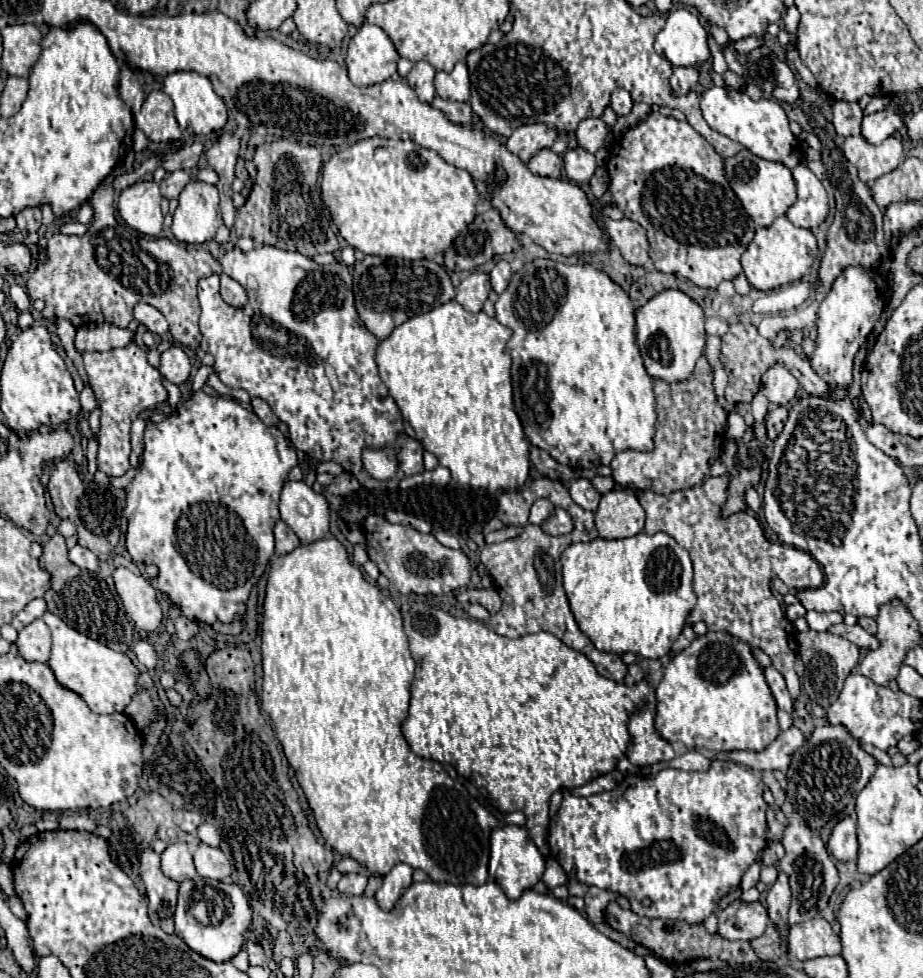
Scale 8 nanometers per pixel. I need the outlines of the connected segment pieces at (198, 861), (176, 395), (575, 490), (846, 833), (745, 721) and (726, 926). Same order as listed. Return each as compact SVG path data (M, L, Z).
M200 844L196 848L194 866L202 878L214 878L222 882L228 882L232 872L232 864L226 858L226 854L220 848L212 848L208 844Z
M162 378L162 384L164 384L164 388L168 390L168 404L170 404L170 408L176 408L176 404L180 402L180 388L177 385L172 384L172 382L168 382L168 380L164 380Z
M584 478L574 480L569 485L569 494L578 506L582 506L584 510L596 512L601 494L594 488L589 480Z
M844 816L840 822L834 824L830 840L828 840L828 850L838 860L844 860L844 862L856 860L856 854L858 854L856 824L850 816Z
M706 632L696 638L688 648L672 658L664 668L664 676L656 686L656 732L670 744L682 742L688 750L714 750L714 752L732 752L732 750L764 750L780 732L776 720L776 702L762 676L758 662L752 656L752 648L738 638L724 632Z
M734 900L726 910L718 912L718 934L726 940L754 940L768 926L766 908L760 902Z

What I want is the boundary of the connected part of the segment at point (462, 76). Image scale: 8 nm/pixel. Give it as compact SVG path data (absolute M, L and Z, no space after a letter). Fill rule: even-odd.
M458 62L450 74L448 72L438 72L436 80L434 80L434 86L436 86L436 92L438 92L440 98L466 102L470 98L468 66L464 62Z

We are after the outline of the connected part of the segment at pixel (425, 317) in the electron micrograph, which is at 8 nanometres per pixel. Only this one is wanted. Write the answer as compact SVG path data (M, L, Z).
M450 300L396 326L394 332L382 340L376 350L380 378L386 384L390 396L396 400L402 416L414 428L416 440L422 442L424 450L432 452L440 466L452 472L452 480L458 484L484 488L490 492L522 486L530 470L530 444L524 438L522 424L514 412L512 402L512 360L506 350L510 336L510 328L502 326L496 318L490 318L484 312L468 312L456 300Z

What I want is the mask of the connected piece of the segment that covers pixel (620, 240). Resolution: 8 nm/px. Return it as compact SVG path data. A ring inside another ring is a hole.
M602 210L596 212L596 218L602 220L608 238L620 250L624 262L630 266L644 266L644 262L648 260L648 240L642 232L642 226L628 218L612 220L604 216Z

